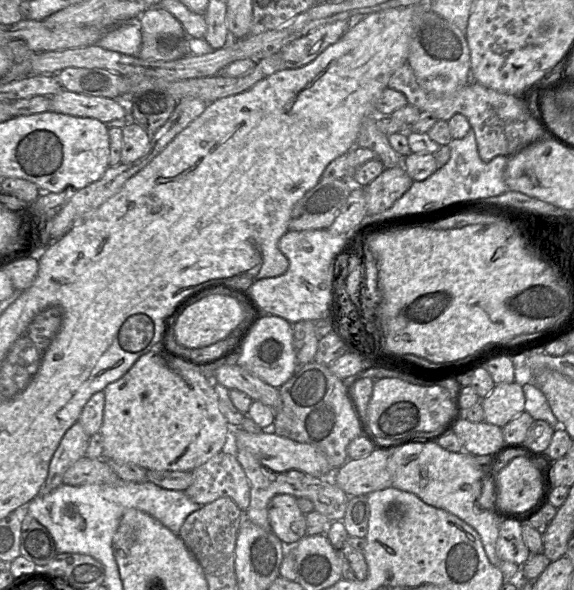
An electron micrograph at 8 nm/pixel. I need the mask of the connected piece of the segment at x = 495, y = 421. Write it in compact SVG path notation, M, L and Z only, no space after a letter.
M520 382L496 384L482 400L485 422L503 428L524 412L525 394Z

